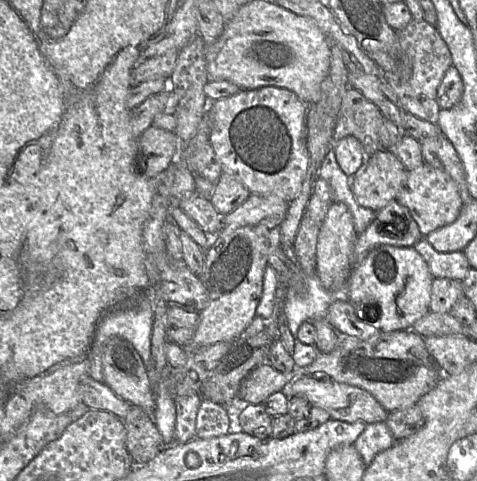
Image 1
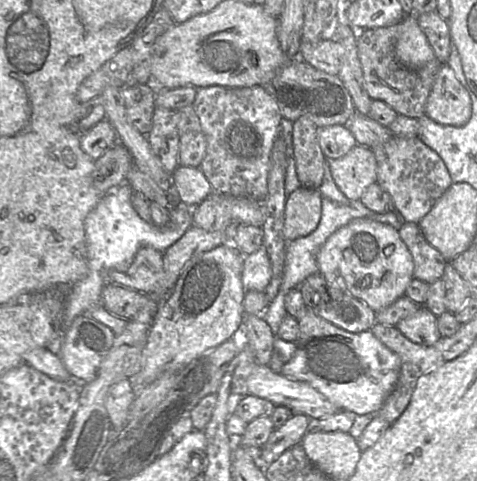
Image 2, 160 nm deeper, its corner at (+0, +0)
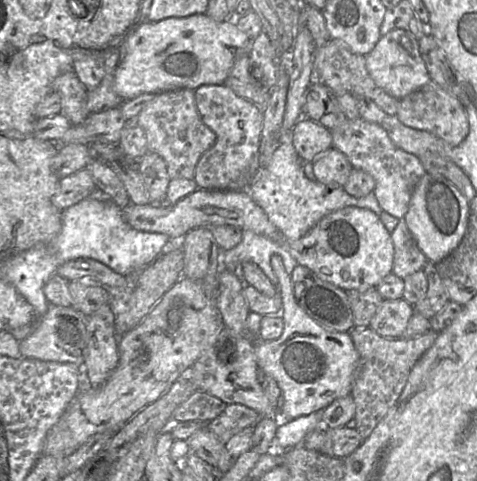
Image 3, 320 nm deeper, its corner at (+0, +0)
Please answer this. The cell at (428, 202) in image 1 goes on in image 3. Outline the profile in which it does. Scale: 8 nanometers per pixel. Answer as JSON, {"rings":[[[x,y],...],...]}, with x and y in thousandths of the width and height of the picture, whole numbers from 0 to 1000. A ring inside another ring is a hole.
{"rings":[[[757,243],[727,247],[715,260],[694,268],[694,279],[696,308],[717,316],[740,349],[782,368],[786,376],[782,403],[801,439],[832,455],[845,455],[870,389],[893,360],[878,326],[834,308],[801,262]]]}

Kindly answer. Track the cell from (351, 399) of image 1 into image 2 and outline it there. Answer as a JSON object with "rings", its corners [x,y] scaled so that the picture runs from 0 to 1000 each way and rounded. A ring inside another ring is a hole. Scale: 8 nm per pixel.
{"rings":[[[539,757],[516,790],[518,821],[597,844],[614,861],[635,861],[652,873],[698,863],[711,850],[648,798],[570,773]]]}

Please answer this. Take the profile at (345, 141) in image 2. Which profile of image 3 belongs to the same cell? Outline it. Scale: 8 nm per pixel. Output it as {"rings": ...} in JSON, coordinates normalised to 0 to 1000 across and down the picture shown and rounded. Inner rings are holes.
{"rings":[[[642,243],[618,254],[610,266],[610,289],[633,335],[652,337],[696,308],[694,270]]]}

